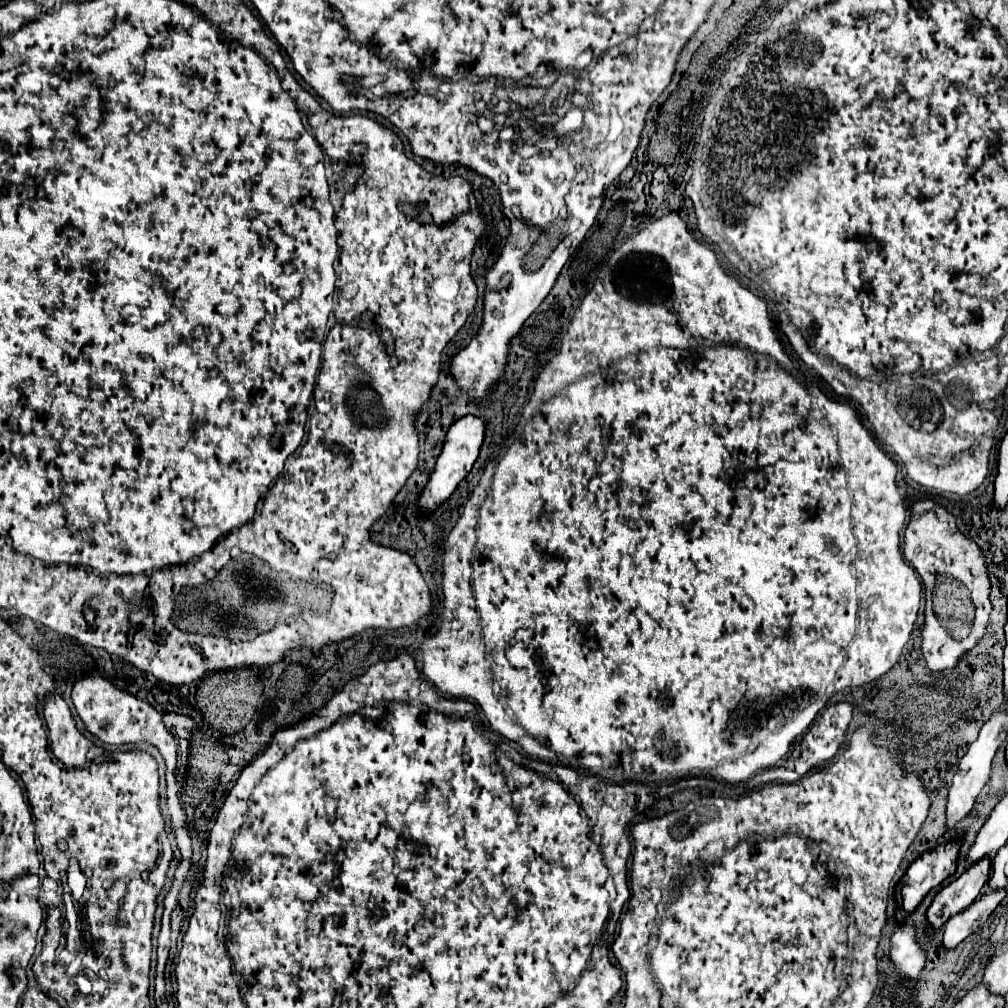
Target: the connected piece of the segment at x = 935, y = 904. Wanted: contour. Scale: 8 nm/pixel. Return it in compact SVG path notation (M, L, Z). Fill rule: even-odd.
M990 857L976 861L934 897L928 909L928 921L932 929L940 929L952 915L964 911L982 893L982 887L990 877L990 867Z

